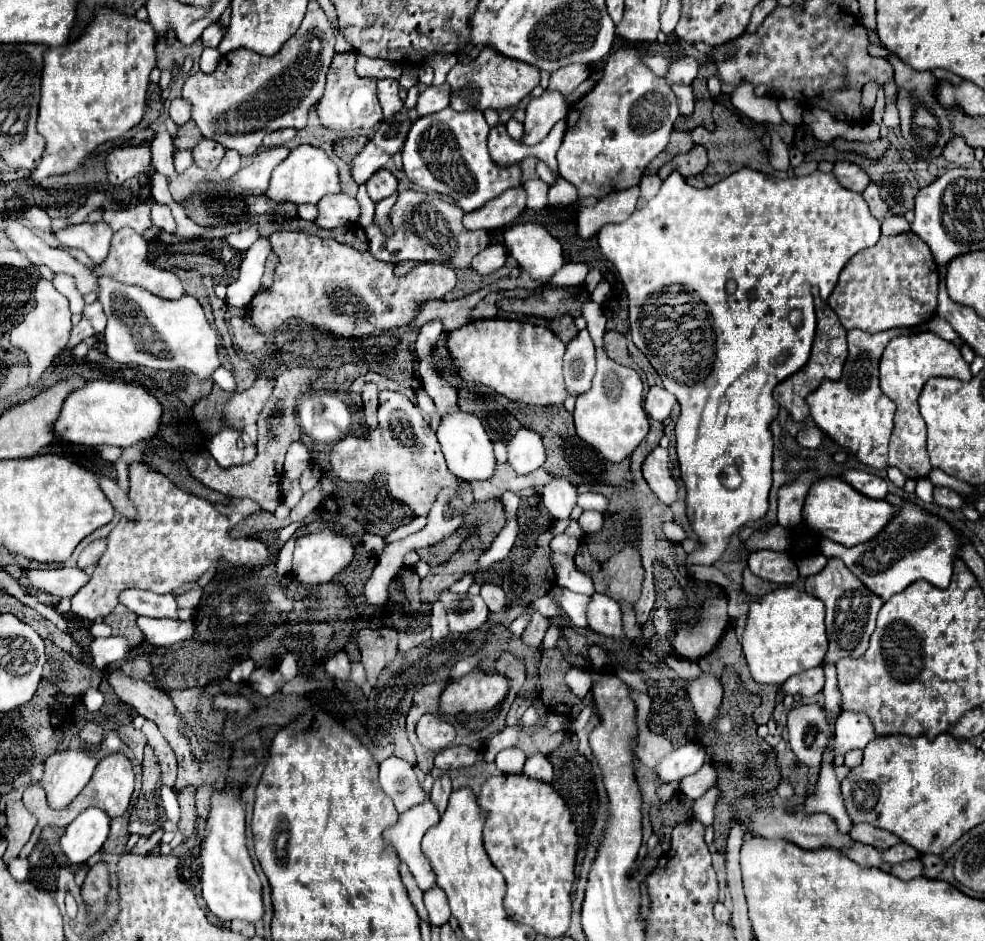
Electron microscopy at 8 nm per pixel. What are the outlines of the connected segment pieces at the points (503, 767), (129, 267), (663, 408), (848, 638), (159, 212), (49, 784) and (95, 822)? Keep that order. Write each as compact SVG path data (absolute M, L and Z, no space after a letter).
M517 747L511 749L503 749L497 759L495 765L503 775L521 775L523 773L523 765L525 765L525 753Z
M121 229L113 235L113 241L111 241L111 251L109 251L109 257L105 259L105 263L101 265L95 265L93 267L93 273L97 273L97 277L113 277L121 283L129 283L129 285L137 285L137 287L143 287L143 289L149 289L151 293L155 293L157 297L163 297L163 299L179 299L185 291L183 291L183 285L181 285L181 279L171 271L165 271L165 269L158 268L153 264L147 262L148 241L145 241L139 233L135 233L133 229Z
M651 387L643 405L645 405L645 411L649 413L649 417L663 421L669 417L673 403L675 403L675 397L669 391L665 391L663 387Z
M829 559L825 569L817 575L805 579L805 591L813 597L819 597L827 609L827 637L829 637L829 651L825 661L837 663L841 657L861 657L869 645L869 637L875 629L877 613L881 609L881 599L873 595L869 589L861 585L853 573L843 565L841 559Z
M153 203L151 221L153 221L153 225L157 225L165 233L173 233L175 231L175 219L171 215L171 209L167 205L163 205L163 203Z
M65 749L45 759L41 787L47 793L47 803L53 809L65 809L89 783L97 759L81 749Z
M97 807L85 809L73 823L67 825L61 837L61 849L71 863L85 863L97 853L109 833L109 817Z

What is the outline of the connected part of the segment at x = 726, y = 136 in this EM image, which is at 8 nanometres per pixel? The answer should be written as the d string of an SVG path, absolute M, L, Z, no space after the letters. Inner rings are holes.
M715 103L715 107L713 107L713 119L715 119L715 131L707 131L707 129L695 129L693 131L693 141L699 143L699 145L703 145L707 149L707 153L709 153L709 165L707 165L705 173L699 175L701 185L709 187L709 185L717 183L719 179L731 175L733 171L737 171L737 169L741 169L745 165L751 167L751 169L757 169L757 171L761 171L765 175L781 177L781 173L769 165L769 157L767 157L767 151L761 145L761 141L755 137L755 133L751 129L747 129L739 121L739 117L731 109L723 107L721 103ZM739 139L747 139L747 141L739 141ZM755 163L763 163L763 165L755 165Z

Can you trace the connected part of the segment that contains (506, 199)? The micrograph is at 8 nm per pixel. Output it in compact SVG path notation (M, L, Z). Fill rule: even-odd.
M509 189L501 197L489 201L483 209L477 209L477 213L467 213L463 217L465 229L485 229L493 231L499 227L505 227L515 221L515 217L525 209L525 191L521 189Z

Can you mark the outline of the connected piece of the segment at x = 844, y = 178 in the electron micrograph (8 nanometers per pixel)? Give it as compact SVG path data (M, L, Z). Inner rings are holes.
M837 161L833 167L833 175L843 187L857 191L857 193L861 193L861 189L865 189L869 185L867 173L851 161Z

